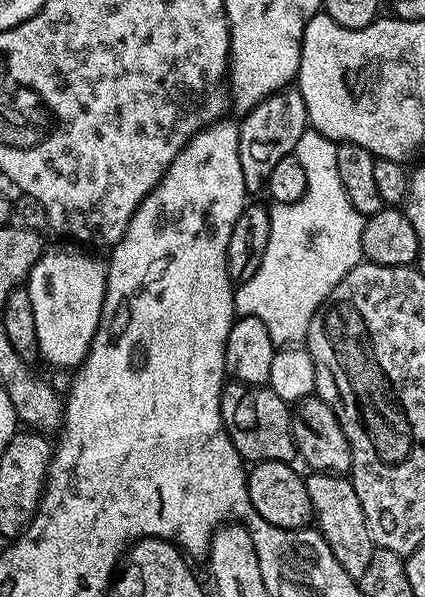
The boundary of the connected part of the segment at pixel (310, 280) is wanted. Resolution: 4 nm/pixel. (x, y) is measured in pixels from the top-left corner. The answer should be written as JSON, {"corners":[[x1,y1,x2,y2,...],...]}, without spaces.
{"corners":[[312,128,306,129,297,139,294,154,297,163,305,171,305,195,297,203,272,204,269,247,265,247,265,259,257,267,257,275,235,289,235,312,239,317,256,317,265,323,269,339,276,347,295,347,306,342,309,323,313,315,327,301,327,296,364,260,361,251,361,231,365,218,349,203,345,187,341,187,341,174,337,171,337,144]]}

